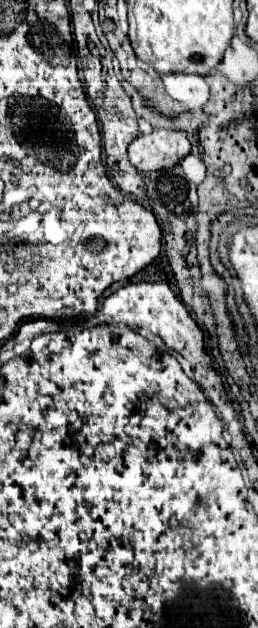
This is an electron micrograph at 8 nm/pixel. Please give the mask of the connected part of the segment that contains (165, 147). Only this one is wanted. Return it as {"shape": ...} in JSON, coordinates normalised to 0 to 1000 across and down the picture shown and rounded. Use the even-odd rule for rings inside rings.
{"shape":[[[593,205],[578,215],[539,215],[500,231],[500,256],[547,272],[609,272],[632,266],[671,266],[740,237],[725,212],[702,205]]]}

